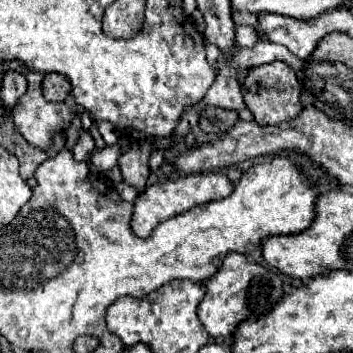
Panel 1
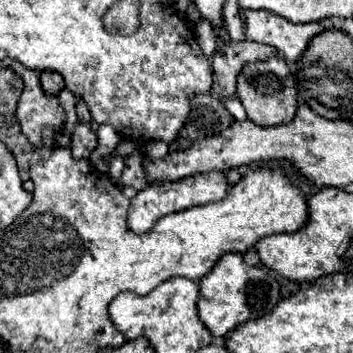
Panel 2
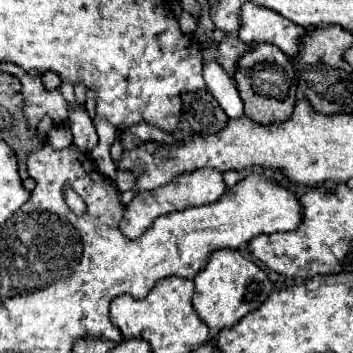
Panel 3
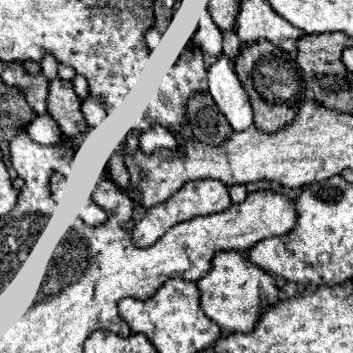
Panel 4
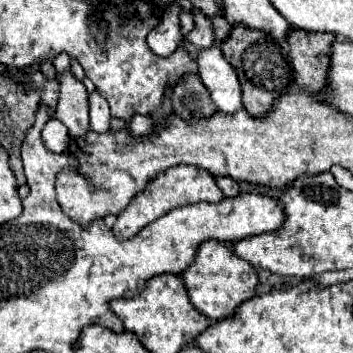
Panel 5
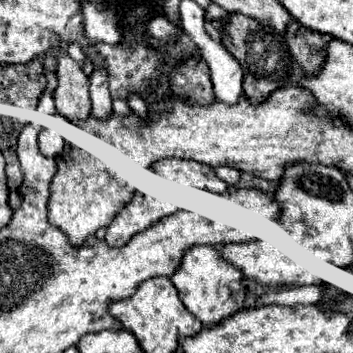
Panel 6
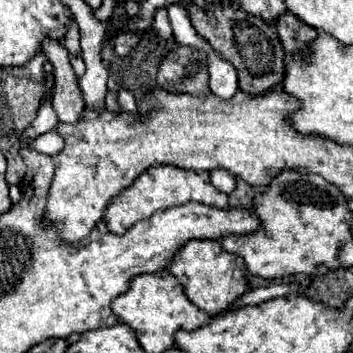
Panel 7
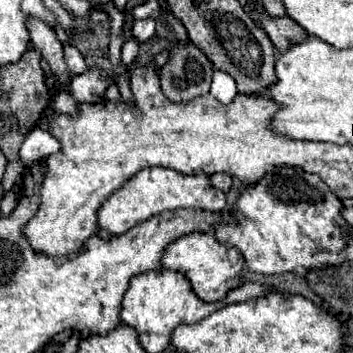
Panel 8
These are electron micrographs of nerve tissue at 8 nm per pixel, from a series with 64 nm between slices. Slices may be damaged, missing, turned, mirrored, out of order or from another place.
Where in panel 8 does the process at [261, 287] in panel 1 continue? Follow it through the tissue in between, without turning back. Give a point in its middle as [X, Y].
[214, 269]

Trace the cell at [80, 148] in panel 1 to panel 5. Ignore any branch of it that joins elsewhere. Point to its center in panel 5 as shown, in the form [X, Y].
[73, 108]

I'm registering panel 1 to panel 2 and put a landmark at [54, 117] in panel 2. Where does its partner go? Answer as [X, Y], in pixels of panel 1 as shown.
[56, 117]

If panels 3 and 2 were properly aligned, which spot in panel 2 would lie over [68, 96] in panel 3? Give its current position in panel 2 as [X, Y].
[66, 95]

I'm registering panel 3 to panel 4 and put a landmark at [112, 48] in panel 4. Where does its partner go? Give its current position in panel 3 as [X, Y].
[121, 56]

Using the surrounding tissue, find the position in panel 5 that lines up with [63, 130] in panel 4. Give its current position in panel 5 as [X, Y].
[75, 137]

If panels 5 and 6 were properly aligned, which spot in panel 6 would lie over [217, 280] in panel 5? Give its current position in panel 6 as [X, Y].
[210, 288]

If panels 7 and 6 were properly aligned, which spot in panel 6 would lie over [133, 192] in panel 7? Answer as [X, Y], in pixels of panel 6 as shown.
[127, 204]

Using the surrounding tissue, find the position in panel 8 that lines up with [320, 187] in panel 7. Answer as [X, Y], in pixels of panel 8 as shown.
[314, 183]

